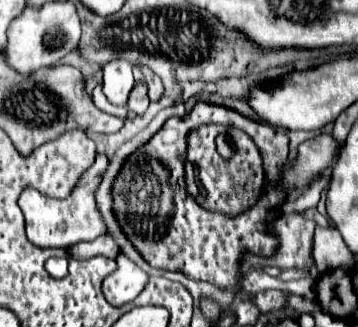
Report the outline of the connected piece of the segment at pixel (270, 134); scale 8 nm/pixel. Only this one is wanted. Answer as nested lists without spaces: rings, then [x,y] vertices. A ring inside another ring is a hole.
[[[198,103],[186,115],[186,119],[168,119],[164,127],[150,139],[150,143],[130,155],[114,183],[116,215],[126,235],[152,267],[182,271],[192,279],[210,281],[218,287],[236,287],[236,271],[242,249],[270,255],[278,245],[272,233],[272,221],[278,205],[284,201],[284,195],[278,187],[278,169],[286,159],[288,137],[282,129],[250,121],[226,107]],[[200,125],[226,125],[244,129],[244,133],[248,133],[248,137],[252,137],[260,149],[266,173],[266,189],[252,209],[246,209],[238,215],[208,213],[208,209],[200,209],[200,205],[188,197],[188,189],[184,185],[184,153],[188,151],[188,133]]]

